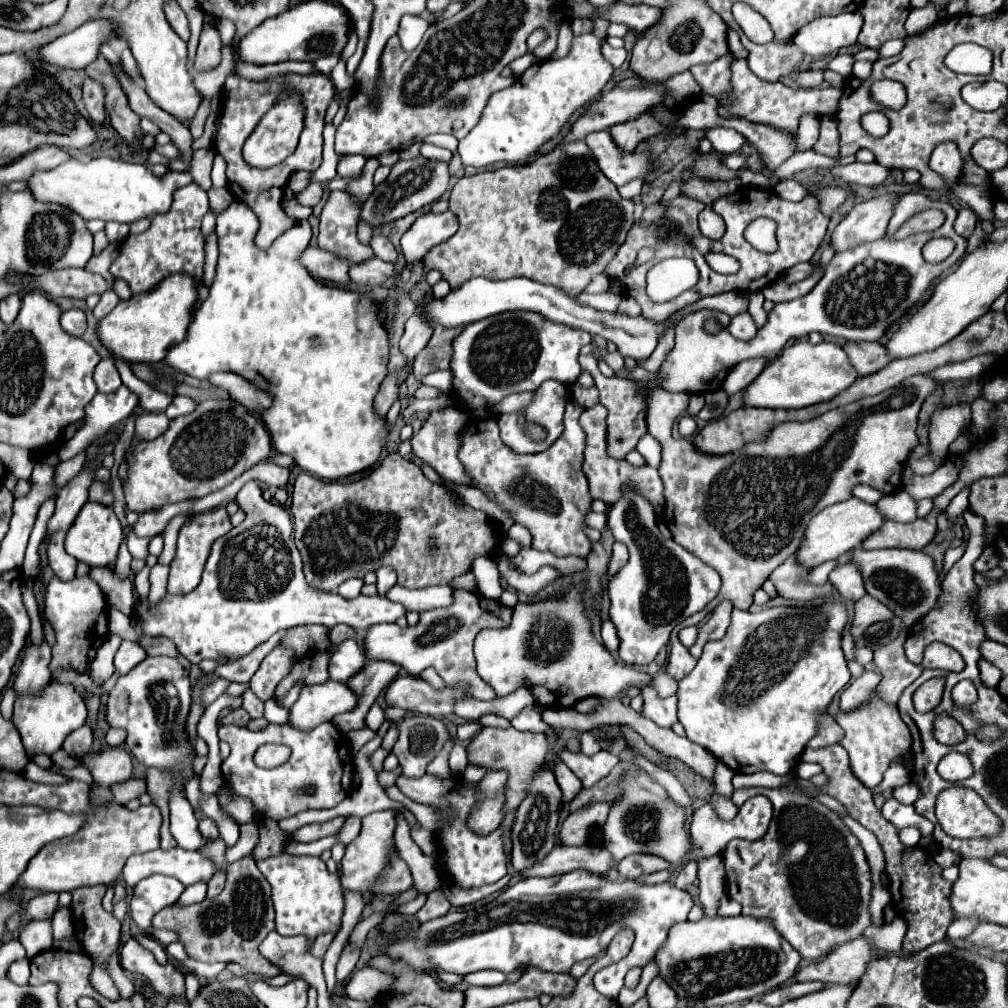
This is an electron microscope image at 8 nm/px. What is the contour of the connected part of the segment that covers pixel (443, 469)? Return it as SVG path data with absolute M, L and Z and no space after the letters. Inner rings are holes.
M444 408L444 410L433 411L429 414L426 424L420 428L418 434L412 436L412 450L416 458L428 462L442 478L462 484L462 486L474 486L472 476L464 470L464 466L458 462L458 450L460 450L460 433L466 423L467 417L458 408Z

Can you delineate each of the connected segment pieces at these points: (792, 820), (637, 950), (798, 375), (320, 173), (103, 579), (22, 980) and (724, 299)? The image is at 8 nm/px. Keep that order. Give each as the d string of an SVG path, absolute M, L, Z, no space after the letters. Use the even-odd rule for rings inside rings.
M790 782L780 788L768 789L740 788L734 790L732 802L742 804L750 796L765 795L774 804L774 824L768 834L756 842L748 840L732 840L722 852L726 864L726 892L732 900L740 902L742 914L756 918L772 918L774 926L792 942L792 946L806 960L818 960L830 954L836 946L846 944L862 936L862 932L872 924L872 916L868 912L870 896L872 896L872 880L870 866L866 854L858 842L858 838L840 822L840 816L820 802L814 800L808 792L798 790Z
M572 870L568 874L560 876L550 876L550 878L522 878L508 890L504 890L494 902L480 906L476 910L468 912L448 912L442 918L436 918L432 922L420 924L416 928L414 936L408 934L406 928L396 928L396 942L388 946L386 954L392 958L404 958L412 968L424 970L424 972L434 972L436 966L454 972L454 974L470 974L476 970L500 970L504 974L510 974L514 970L526 972L528 968L538 968L542 972L570 972L570 968L586 958L598 956L610 940L618 934L622 928L630 928L634 932L634 946L630 952L620 962L613 963L602 968L593 978L594 986L598 992L614 1000L618 992L624 986L624 976L630 968L634 966L646 966L656 952L664 946L668 930L684 922L690 908L692 908L692 898L686 890L676 888L674 884L640 884L634 880L606 880L598 874L592 874L588 870ZM562 884L598 884L594 888L578 890L578 892L556 892L556 886Z
M802 340L802 342L794 342L792 346L784 348L780 352L780 356L762 370L762 374L746 388L744 400L746 400L746 406L754 406L754 408L806 408L806 406L812 406L818 402L832 400L834 396L838 396L840 392L850 388L856 380L858 380L858 374L840 344L820 342L820 346L812 346L810 342Z
M328 124L328 126L324 128L324 160L322 160L320 168L312 172L310 182L324 184L324 182L330 182L332 178L336 178L338 156L336 156L336 152L334 152L334 134L336 134L336 128L334 128L332 124Z
M90 568L88 576L100 584L100 588L106 594L106 600L112 608L118 608L120 612L128 614L128 618L134 616L136 594L134 594L130 580L128 582L118 580L116 572L112 568Z
M26 958L24 960L18 960L18 962L12 962L6 976L8 976L8 980L12 980L16 984L28 984L28 978L30 978L30 962Z
M730 291L715 296L704 297L698 300L696 304L684 308L686 312L694 312L698 308L705 308L710 310L722 310L730 316L736 316L743 312L748 312L748 294L740 291Z

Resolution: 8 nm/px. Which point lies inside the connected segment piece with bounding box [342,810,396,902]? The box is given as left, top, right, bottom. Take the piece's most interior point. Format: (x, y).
(364, 857)

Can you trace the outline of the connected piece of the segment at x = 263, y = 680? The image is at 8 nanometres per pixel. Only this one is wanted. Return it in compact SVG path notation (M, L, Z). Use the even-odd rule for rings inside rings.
M278 644L260 664L260 668L256 670L256 674L250 680L250 690L260 698L260 700L268 700L270 696L274 696L274 688L278 686L278 682L282 678L286 678L292 670L292 650L284 648L282 644Z

